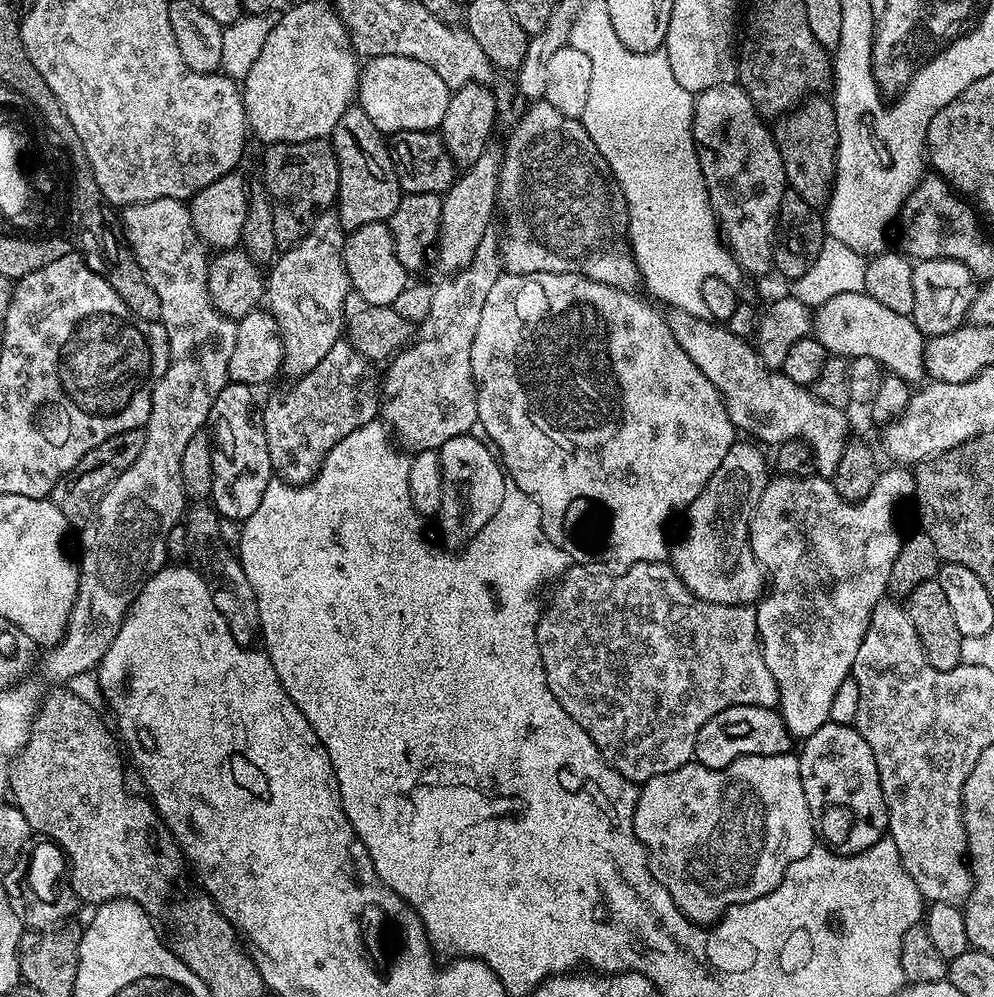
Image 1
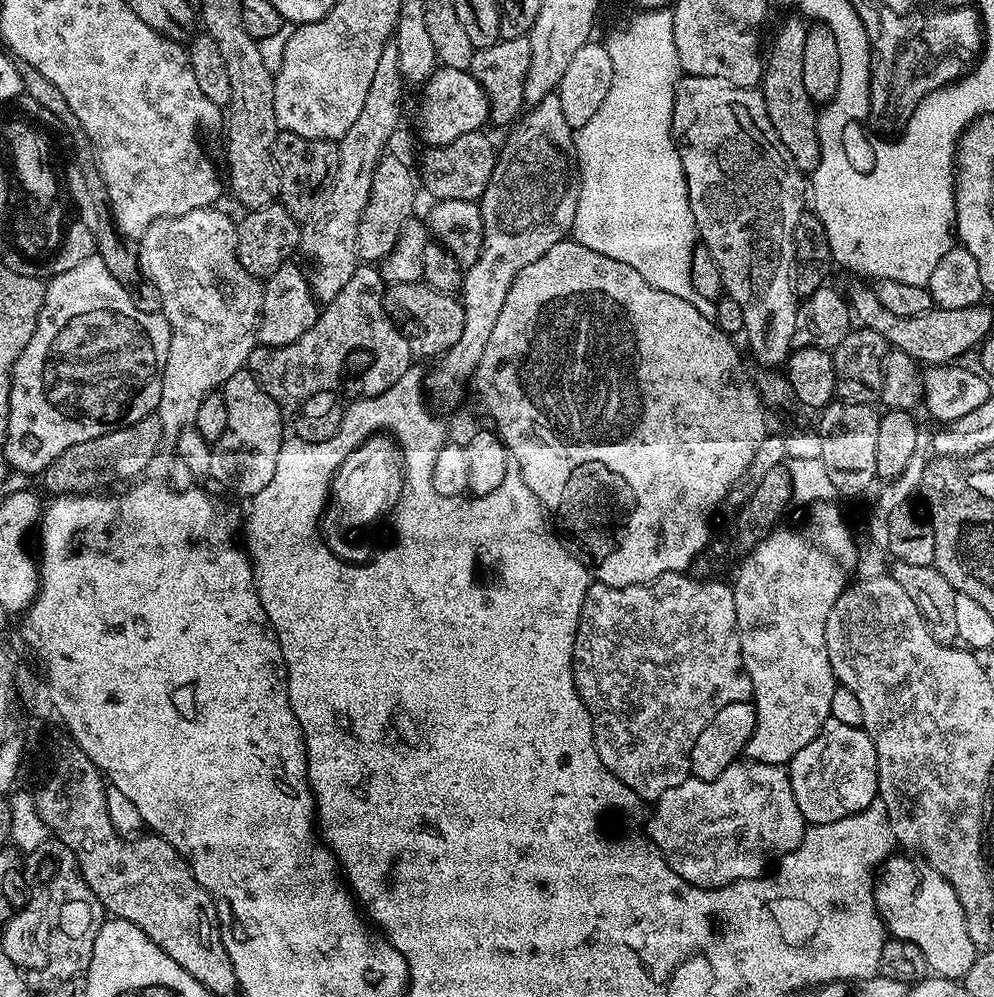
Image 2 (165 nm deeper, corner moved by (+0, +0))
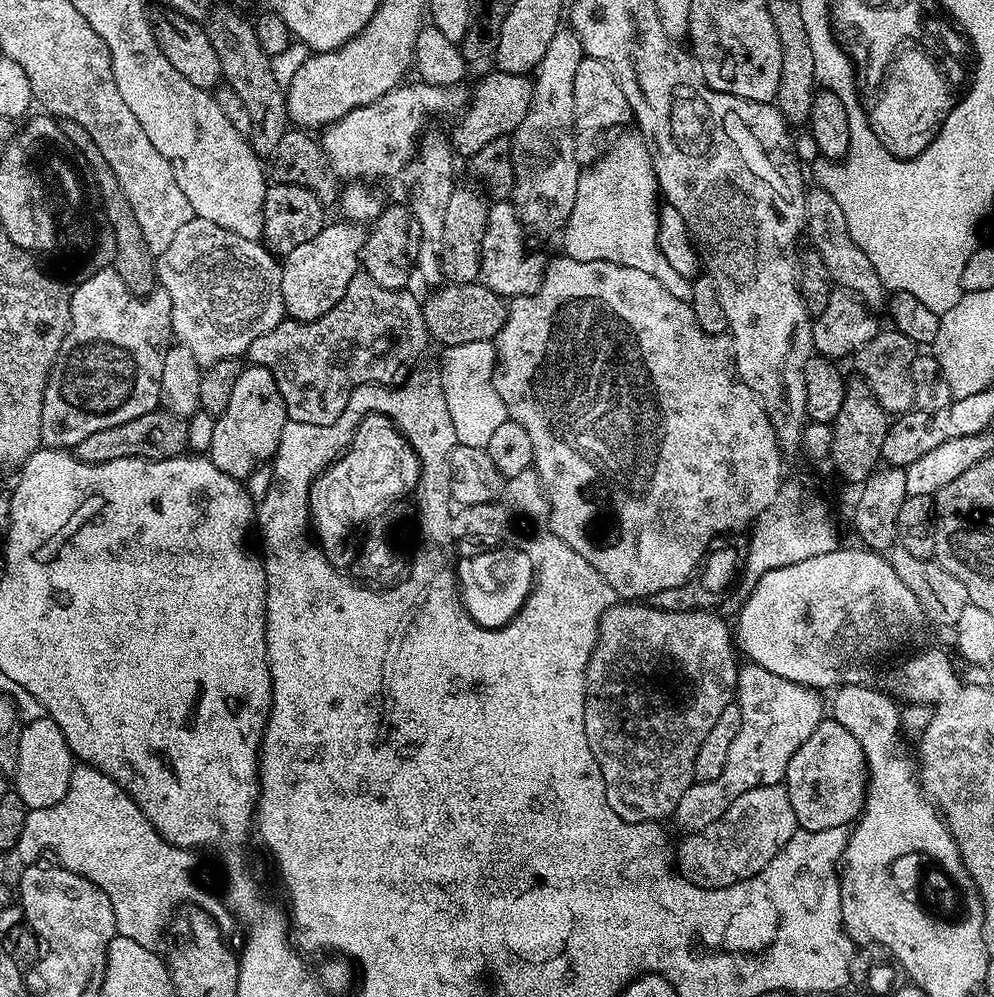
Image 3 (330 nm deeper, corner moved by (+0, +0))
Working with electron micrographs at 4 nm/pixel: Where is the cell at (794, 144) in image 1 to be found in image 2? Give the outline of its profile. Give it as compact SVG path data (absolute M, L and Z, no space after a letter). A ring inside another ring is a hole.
M799 15L796 16L781 22L780 29L772 40L772 49L769 52L767 49L762 91L766 114L770 114L770 122L778 138L782 138L786 150L790 150L798 170L811 174L820 161L820 139L816 133L818 108L813 104L810 94L806 94L806 86L802 84L802 53L809 25Z

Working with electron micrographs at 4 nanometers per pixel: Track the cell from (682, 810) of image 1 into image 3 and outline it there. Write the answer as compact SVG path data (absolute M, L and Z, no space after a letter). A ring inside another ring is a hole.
M783 783L758 786L754 790L746 790L746 794L733 802L718 819L710 822L710 826L687 833L680 849L675 849L674 864L681 876L700 888L725 888L761 872L770 862L770 858L774 858L774 854L778 854L778 850L782 850L782 846L790 842L796 831L798 825L794 818L794 806L790 806L790 794Z

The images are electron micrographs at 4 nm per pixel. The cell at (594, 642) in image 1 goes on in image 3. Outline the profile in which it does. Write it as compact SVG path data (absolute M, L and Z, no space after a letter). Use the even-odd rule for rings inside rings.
M617 602L617 603L615 603L615 604L613 604L613 605L612 605L612 607L611 607L611 608L607 608L607 609L606 609L606 611L604 611L604 614L603 614L603 616L602 616L602 618L601 618L601 619L600 619L600 629L599 629L599 630L598 630L598 638L597 638L597 639L596 639L596 645L595 645L595 646L594 646L594 650L593 650L593 651L592 651L592 656L591 656L591 657L590 657L590 659L588 659L588 665L587 665L587 666L586 666L586 686L585 686L585 687L584 687L584 729L585 729L585 730L586 730L586 742L587 742L587 743L588 743L588 745L589 745L589 746L590 746L590 754L594 754L594 762L598 762L598 766L599 766L599 767L600 767L600 769L601 769L601 770L602 770L602 782L603 782L603 783L604 783L604 785L605 785L605 786L606 786L606 802L607 802L607 803L608 803L608 805L609 805L609 806L610 806L610 810L614 810L614 814L618 814L618 818L622 818L622 819L623 819L623 820L625 820L625 821L626 821L626 822L630 822L630 823L631 823L631 824L652 824L652 823L653 823L653 822L664 822L664 821L660 821L660 820L664 820L664 819L666 819L666 818L667 818L667 816L668 816L668 819L669 819L669 817L671 817L671 816L672 816L672 815L673 815L673 813L675 813L675 811L676 811L676 807L677 807L677 806L678 806L678 802L682 802L682 794L686 794L686 790L690 790L690 786L691 786L691 785L692 785L692 784L693 784L693 782L694 782L694 781L695 781L695 779L696 779L696 775L695 775L695 774L694 774L694 758L698 758L698 749L700 749L700 748L701 748L701 747L702 747L702 742L706 742L706 734L710 734L710 729L711 729L711 728L712 728L712 727L713 727L713 726L714 726L714 722L718 722L718 717L719 717L719 716L720 716L720 715L722 715L722 710L726 710L726 706L727 706L727 705L728 705L728 704L731 704L731 703L733 703L733 700L734 700L734 697L735 697L735 695L736 695L736 674L737 674L737 671L738 671L738 663L737 663L737 664L736 664L736 656L737 656L737 657L738 657L738 652L737 652L737 649L736 649L736 648L735 648L735 647L734 647L734 632L733 632L733 629L732 629L732 628L731 628L731 627L730 627L730 624L729 624L729 621L728 621L728 624L727 624L727 622L726 622L726 621L724 621L724 620L723 620L723 618L722 618L722 617L720 617L720 616L719 616L719 614L718 614L718 613L716 613L716 610L705 610L705 611L702 611L702 612L663 612L663 611L662 611L662 610L658 610L658 609L657 609L657 608L654 608L654 607L652 607L652 605L651 605L651 603L648 603L648 602ZM659 676L660 676L660 705L658 705L658 706L657 706L657 708L656 708L656 696L655 696L655 694L654 694L654 693L652 693L652 692L648 692L648 688L652 688L652 687L654 687L654 686L655 686L655 684L656 684L656 679L658 679L658 678L659 678Z

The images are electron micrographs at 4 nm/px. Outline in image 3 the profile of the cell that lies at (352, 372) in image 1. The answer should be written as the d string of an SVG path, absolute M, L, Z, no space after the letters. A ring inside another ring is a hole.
M358 274L350 282L350 286L346 286L346 294L342 298L342 302L338 302L338 306L334 306L326 314L322 314L322 318L317 320L293 320L285 318L281 320L280 325L274 330L270 330L266 334L262 334L258 338L254 338L254 342L250 342L246 356L252 364L260 364L266 370L270 370L270 374L274 374L274 382L278 382L278 390L282 394L282 402L288 411L288 418L294 422L310 422L311 424L329 424L334 422L334 418L338 418L338 414L342 414L342 410L346 410L346 402L350 398L350 394L358 386L363 384L383 384L385 386L395 385L397 382L403 381L407 377L410 370L417 367L420 355L424 352L424 347L430 344L428 328L424 325L424 313L422 311L421 301L415 300L411 296L411 291L386 290L386 286L378 286L378 282L374 282L374 278Z

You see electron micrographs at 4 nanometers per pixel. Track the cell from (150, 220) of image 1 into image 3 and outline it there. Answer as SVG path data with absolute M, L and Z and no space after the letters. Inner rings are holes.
M193 218L190 222L186 222L186 226L182 226L182 230L178 230L178 234L174 234L170 246L166 246L166 250L155 257L155 261L156 279L159 287L164 288L166 294L170 294L172 299L172 335L183 348L190 350L190 354L194 354L194 358L202 366L243 357L247 353L250 342L254 342L254 338L274 330L280 325L281 320L285 319L286 313L282 302L281 261L273 253L269 252L260 240L242 238L238 234L230 234L230 230L222 230L222 226L214 226L214 222Z

